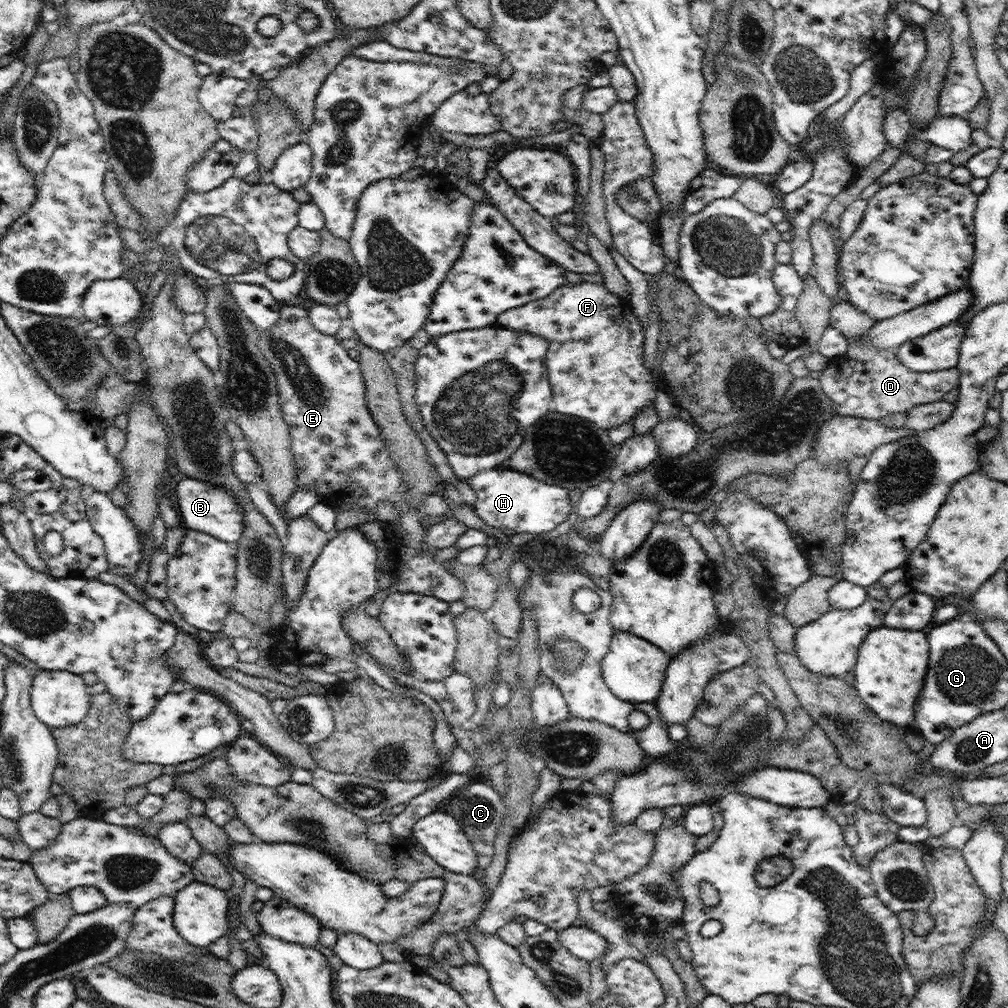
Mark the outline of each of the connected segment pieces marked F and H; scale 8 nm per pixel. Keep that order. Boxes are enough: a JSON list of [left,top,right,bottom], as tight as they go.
[[496,281,658,429],[467,470,571,536]]

